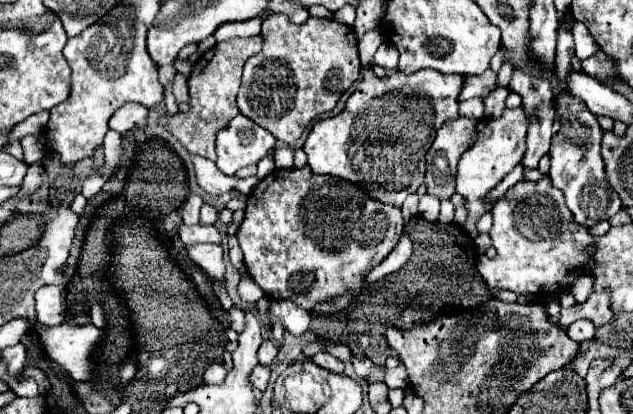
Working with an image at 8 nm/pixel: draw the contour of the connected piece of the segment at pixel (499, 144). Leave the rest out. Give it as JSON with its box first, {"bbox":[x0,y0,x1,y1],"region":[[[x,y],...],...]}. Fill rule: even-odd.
{"bbox":[455,109,527,237],"region":[[[505,109],[499,119],[485,119],[477,127],[477,141],[471,149],[467,149],[457,167],[457,187],[455,191],[463,197],[467,197],[467,211],[469,219],[465,223],[465,231],[471,237],[477,237],[475,223],[477,219],[489,211],[485,205],[481,205],[481,199],[509,173],[515,169],[515,165],[521,161],[525,153],[525,133],[527,133],[527,115],[523,109]]]}

